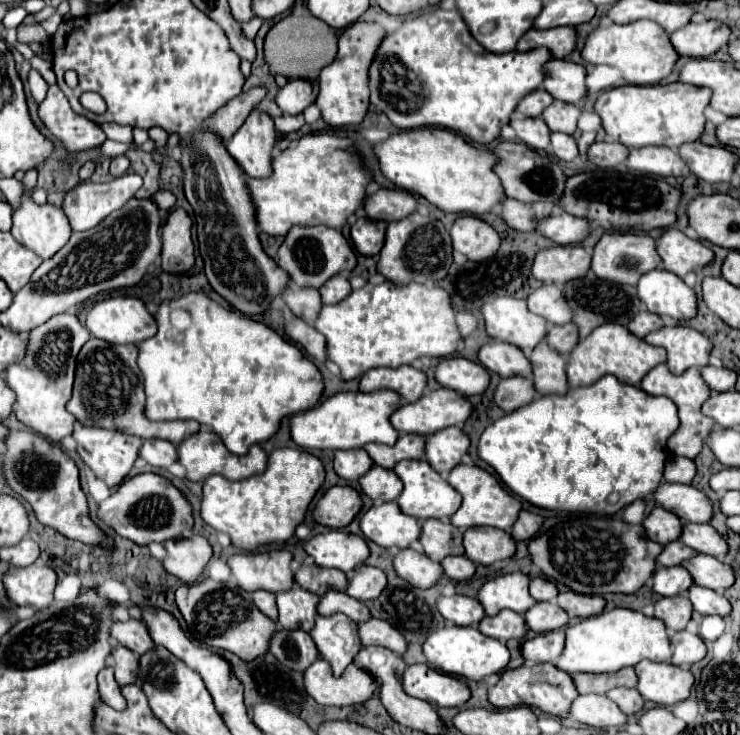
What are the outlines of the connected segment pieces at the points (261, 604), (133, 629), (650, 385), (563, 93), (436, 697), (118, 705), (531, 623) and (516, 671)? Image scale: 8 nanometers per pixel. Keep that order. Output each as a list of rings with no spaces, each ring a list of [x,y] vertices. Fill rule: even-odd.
[[[255,590],[251,594],[255,606],[267,614],[271,620],[277,620],[277,606],[275,606],[275,594],[273,592],[267,592],[267,590]]]
[[[129,618],[127,622],[113,620],[111,622],[111,636],[119,644],[127,646],[129,650],[133,650],[137,654],[145,654],[147,650],[153,648],[153,640],[149,638],[149,632],[147,632],[145,624],[135,620],[135,618]]]
[[[659,364],[645,374],[645,378],[641,380],[641,390],[645,390],[647,394],[655,394],[655,396],[659,396],[659,394],[667,396],[677,404],[681,424],[675,430],[675,434],[671,434],[671,440],[667,440],[667,450],[675,456],[687,456],[693,460],[701,452],[701,448],[703,448],[703,444],[715,424],[711,418],[703,416],[699,410],[701,404],[709,398],[709,386],[703,382],[699,368],[689,368],[681,376],[675,376],[669,372],[669,368],[665,364]]]
[[[549,60],[543,64],[543,88],[557,100],[575,104],[587,92],[585,68],[567,60]]]
[[[427,664],[407,666],[403,672],[403,690],[431,706],[461,706],[469,700],[469,686],[465,680],[429,668]]]
[[[105,666],[99,672],[97,682],[99,682],[99,696],[101,696],[101,700],[105,704],[109,704],[111,708],[115,708],[115,710],[123,710],[125,708],[125,698],[121,696],[119,684],[113,678],[113,668],[111,666]]]
[[[537,602],[533,608],[529,608],[529,612],[523,614],[523,618],[533,632],[557,630],[569,622],[567,612],[559,610],[555,602]]]
[[[535,664],[535,666],[519,666],[519,668],[507,668],[501,672],[499,682],[489,688],[489,702],[497,708],[511,708],[511,706],[535,706],[547,714],[563,716],[573,698],[577,696],[577,690],[573,686],[573,680],[567,672],[555,668],[553,664]]]

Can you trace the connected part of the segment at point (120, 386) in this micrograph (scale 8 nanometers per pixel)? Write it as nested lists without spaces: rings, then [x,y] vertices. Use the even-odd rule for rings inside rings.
[[[91,338],[77,356],[75,370],[75,386],[73,398],[67,404],[67,410],[85,426],[101,426],[109,430],[121,430],[125,434],[133,434],[139,438],[163,438],[173,444],[187,438],[195,430],[199,430],[199,422],[195,420],[161,420],[151,422],[143,416],[143,382],[137,366],[137,346],[123,344],[115,346],[103,342],[99,338]]]

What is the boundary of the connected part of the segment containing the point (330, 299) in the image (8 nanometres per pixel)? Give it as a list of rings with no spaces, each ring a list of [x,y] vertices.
[[[337,274],[333,278],[329,278],[321,288],[321,298],[323,298],[323,304],[337,304],[341,302],[349,292],[351,292],[351,286],[349,286],[349,280],[345,274]]]

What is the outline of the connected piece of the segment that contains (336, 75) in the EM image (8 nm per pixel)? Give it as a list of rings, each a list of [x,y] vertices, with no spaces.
[[[355,22],[341,34],[337,58],[329,66],[325,66],[317,78],[319,94],[315,104],[319,106],[321,116],[329,126],[339,128],[349,124],[359,124],[365,118],[367,106],[369,106],[367,70],[385,34],[387,32],[379,24],[371,24],[371,22]]]

